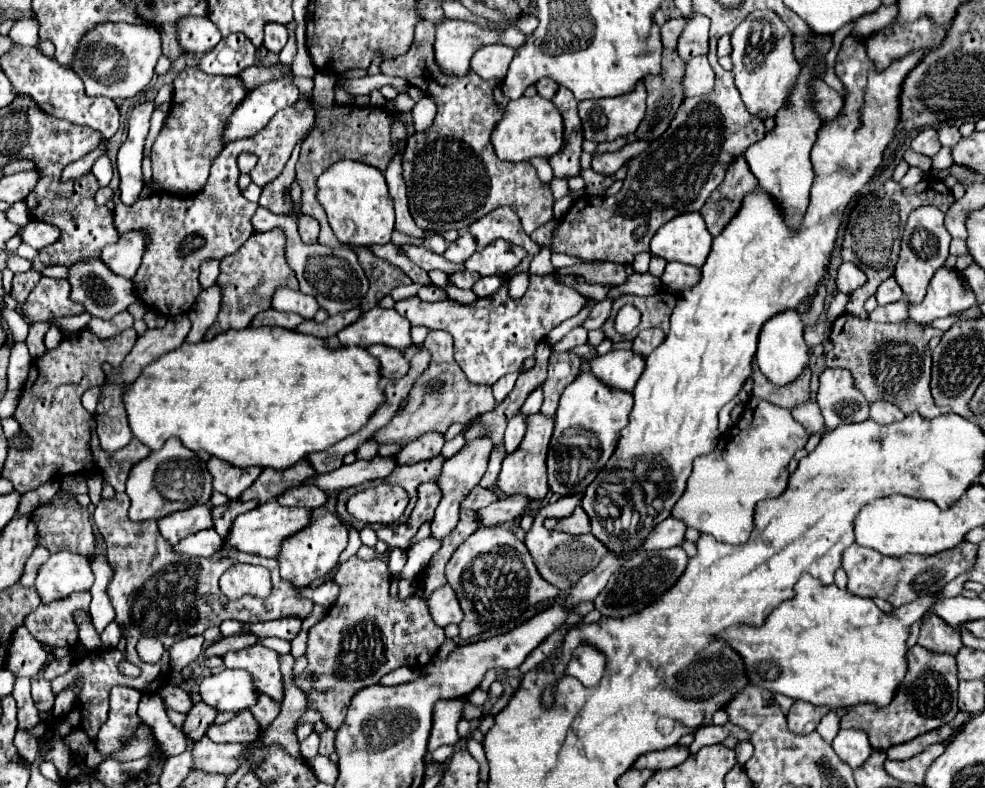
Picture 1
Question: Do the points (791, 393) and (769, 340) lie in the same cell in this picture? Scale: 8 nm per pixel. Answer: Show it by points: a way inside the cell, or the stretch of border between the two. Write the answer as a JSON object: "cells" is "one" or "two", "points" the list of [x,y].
{"cells":"two","points":[[754,358],[757,360],[762,374],[772,384],[783,387],[784,384],[791,384],[803,372],[803,369],[808,366]]}

